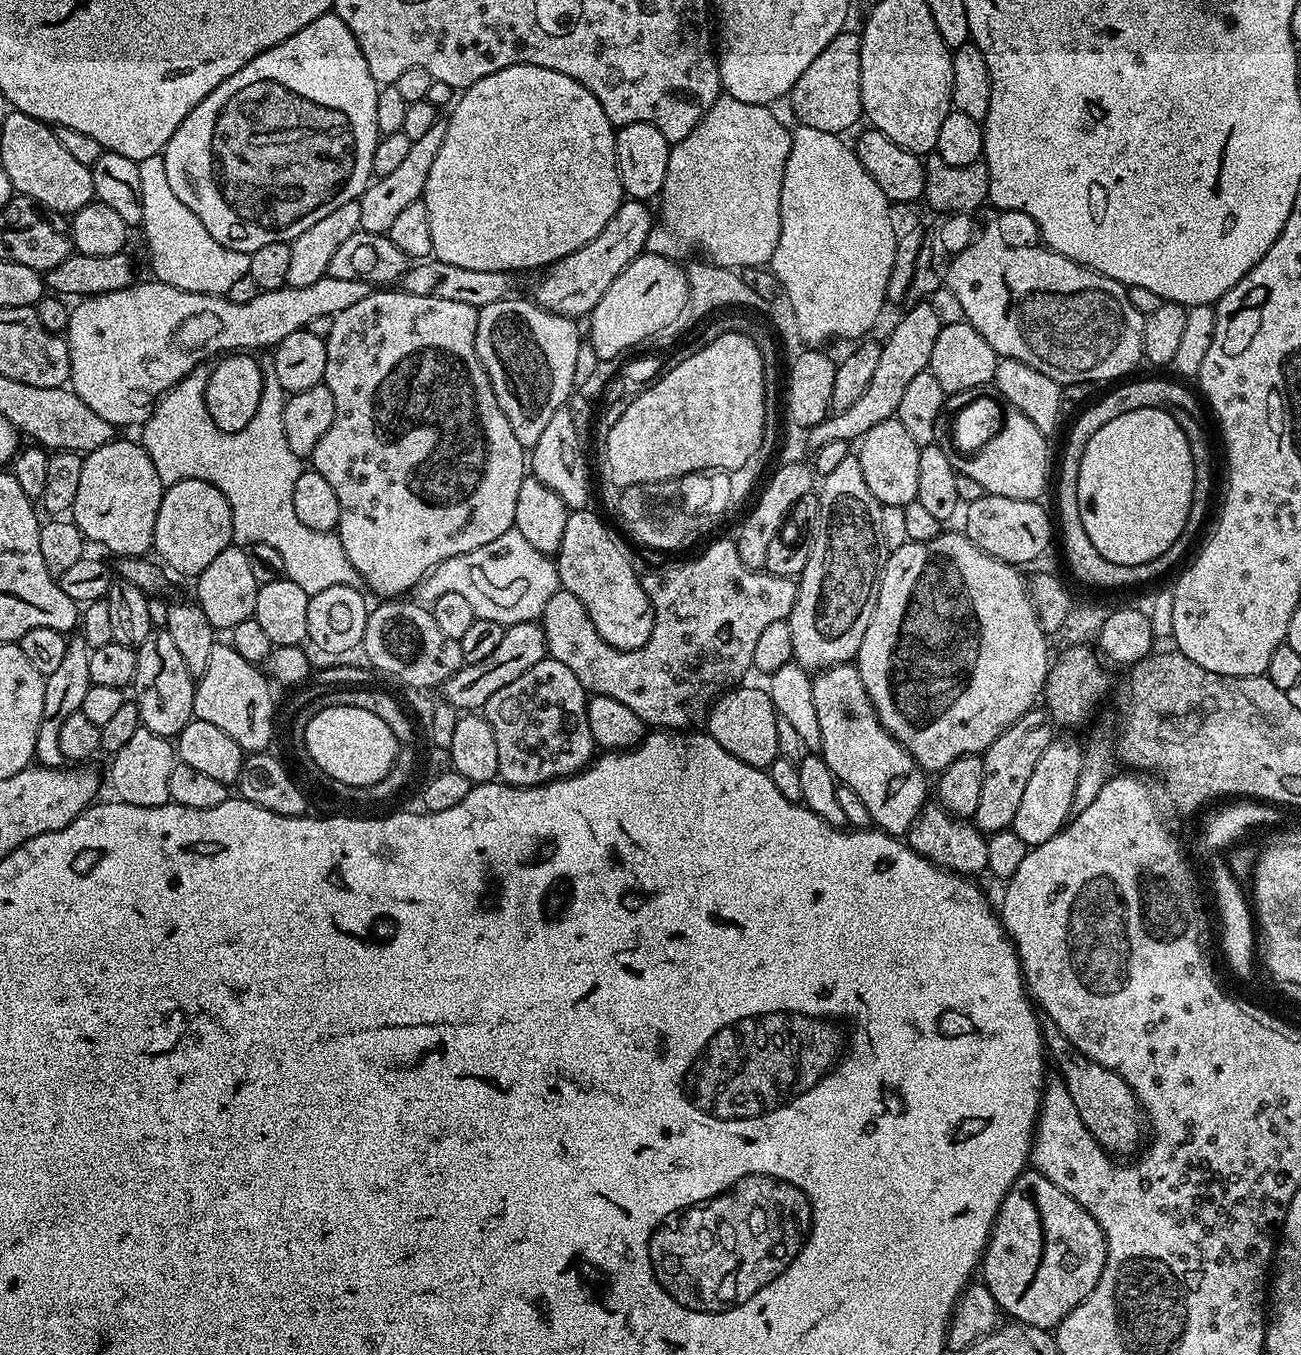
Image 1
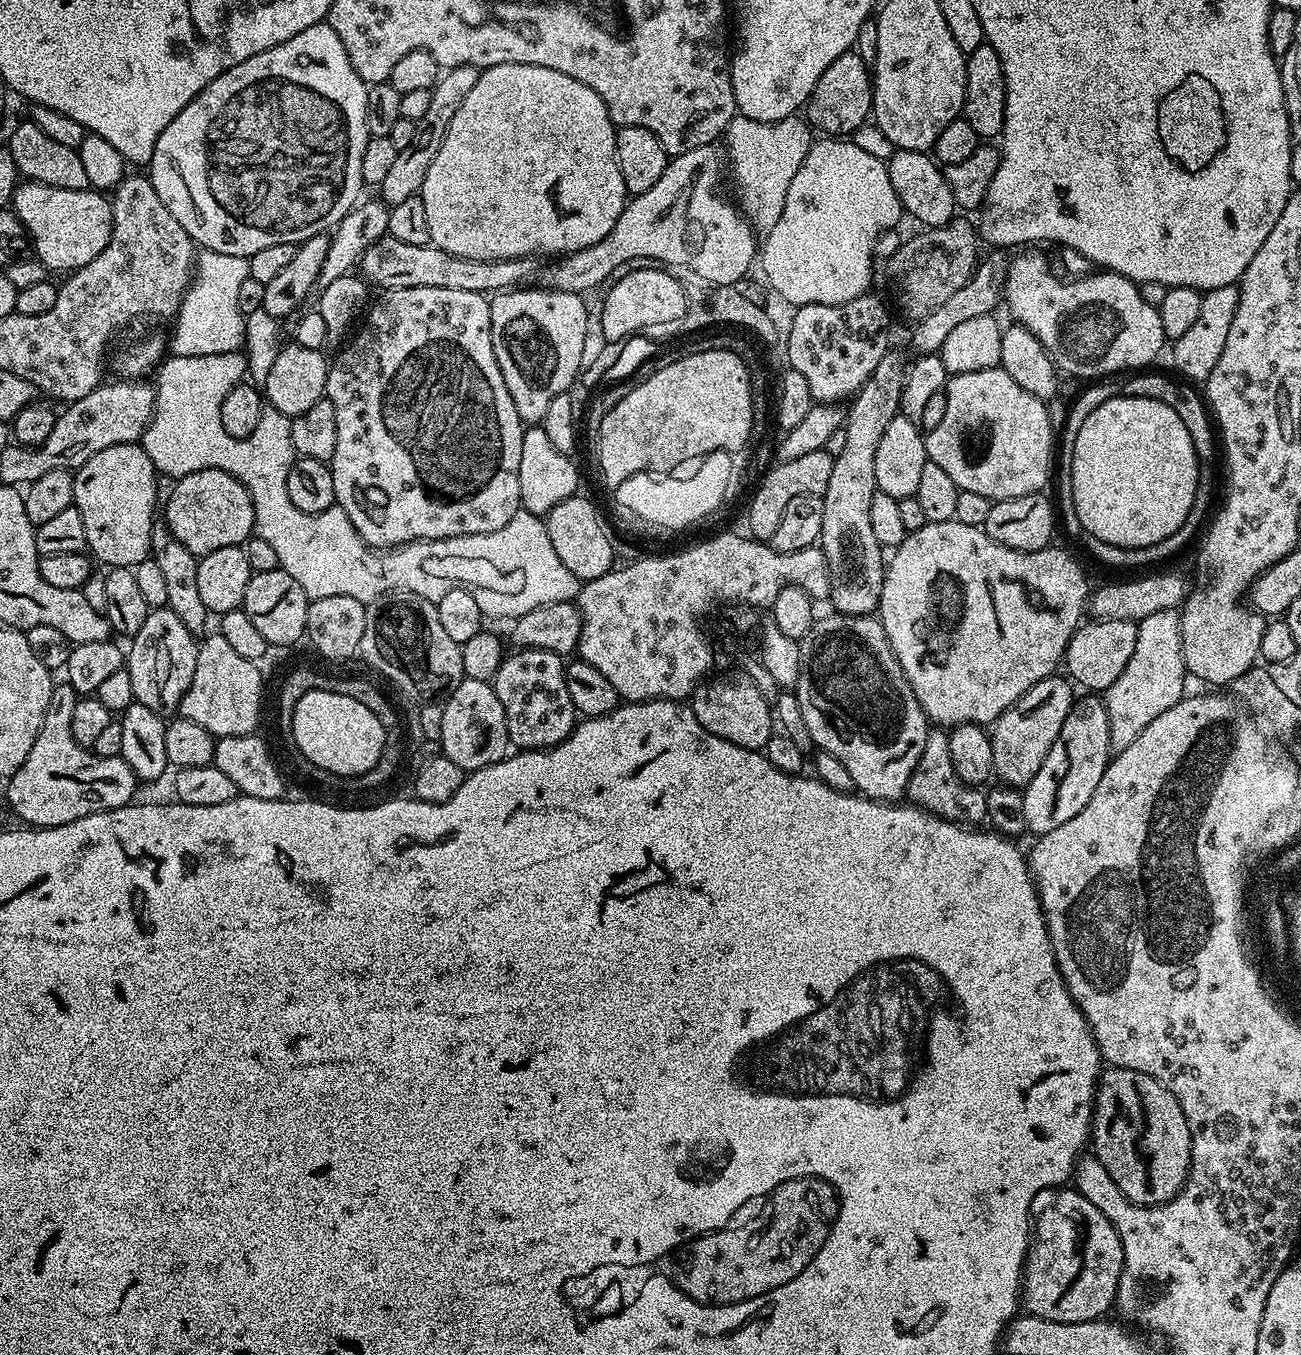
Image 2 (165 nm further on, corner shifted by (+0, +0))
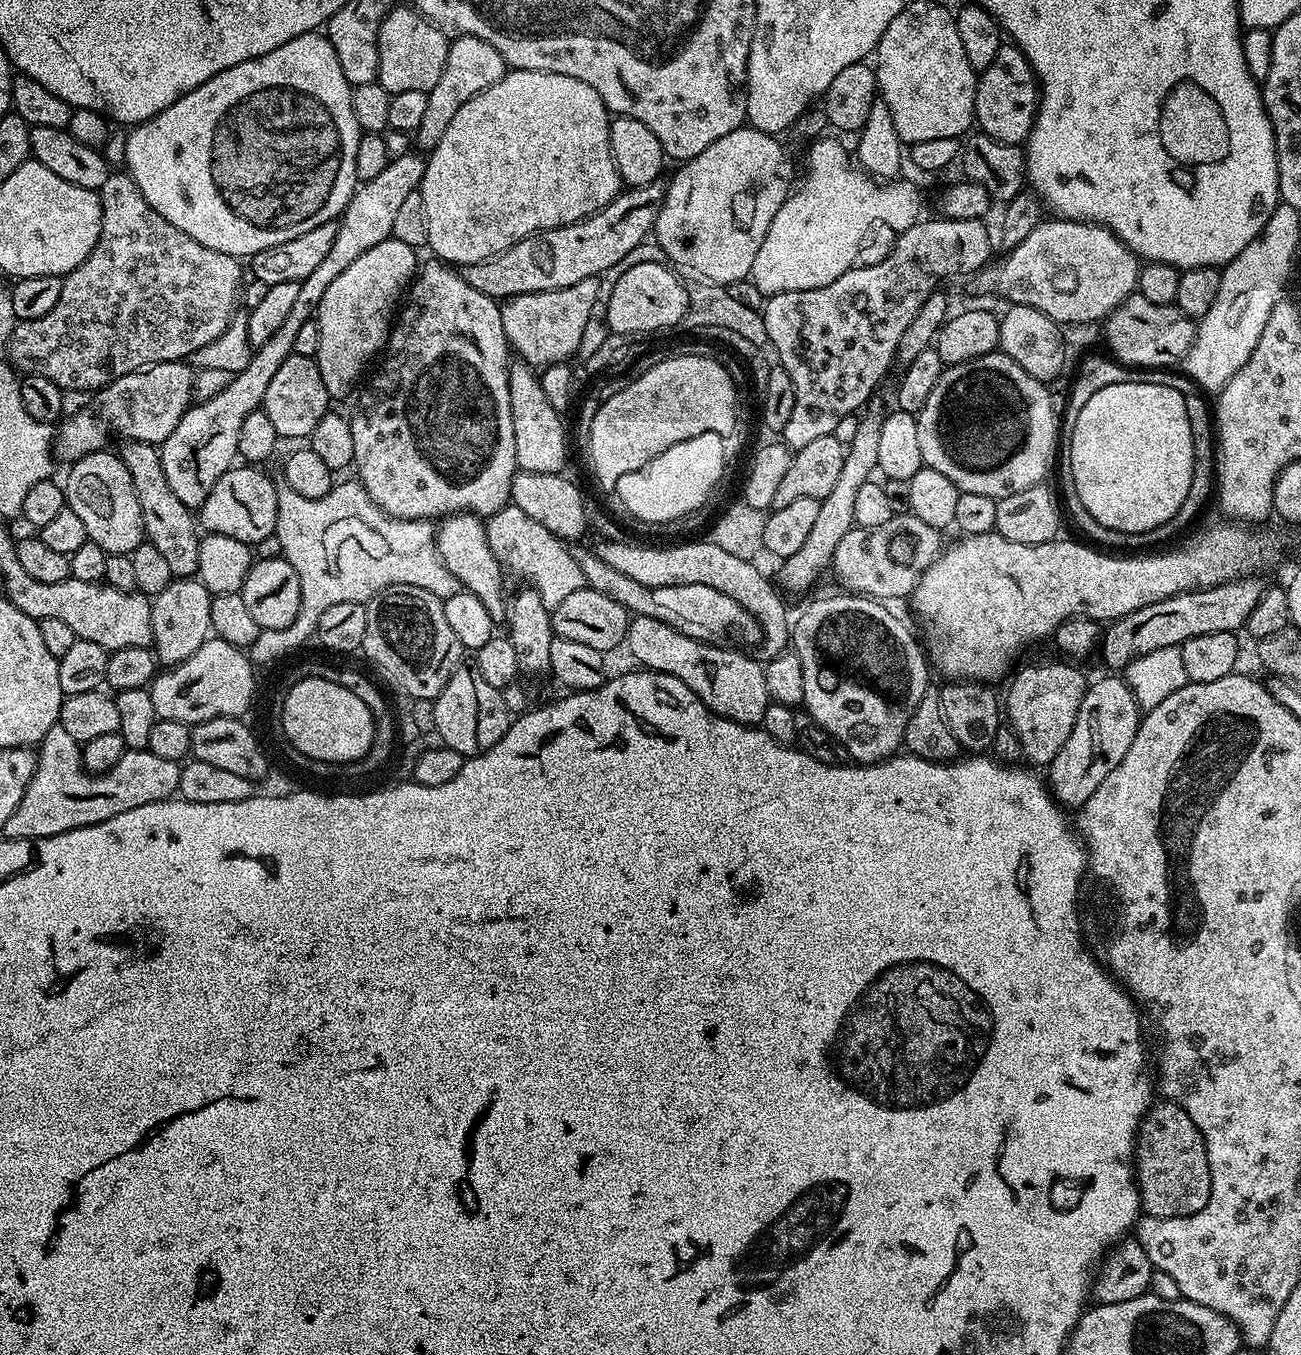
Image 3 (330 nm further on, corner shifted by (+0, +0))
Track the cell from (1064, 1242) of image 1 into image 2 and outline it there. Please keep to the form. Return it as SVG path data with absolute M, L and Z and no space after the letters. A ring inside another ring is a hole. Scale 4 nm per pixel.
M1077 1192L1075 1196L1060 1196L1060 1204L1056 1204L1056 1208L1052 1208L1052 1212L1048 1212L1048 1216L1044 1216L1044 1220L1040 1220L1040 1229L1031 1233L1028 1256L1024 1260L1023 1307L1031 1315L1046 1318L1050 1322L1090 1322L1091 1320L1099 1320L1107 1313L1104 1312L1107 1308L1111 1309L1115 1305L1116 1291L1118 1290L1118 1282L1122 1278L1123 1265L1124 1251L1122 1250L1122 1242L1118 1238L1114 1226L1106 1218L1106 1214L1102 1214L1102 1210L1098 1210L1098 1206L1094 1206L1094 1202L1090 1202L1081 1192Z

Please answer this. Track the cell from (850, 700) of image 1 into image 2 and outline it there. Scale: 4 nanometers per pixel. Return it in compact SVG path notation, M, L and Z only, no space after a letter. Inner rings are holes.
M831 614L815 621L809 632L800 640L800 677L795 686L798 706L802 706L802 719L806 722L806 730L810 730L812 744L821 752L834 754L842 766L854 778L854 789L859 795L868 797L869 800L883 800L885 802L896 802L908 791L910 774L914 774L914 766L918 766L918 758L922 756L922 746L926 744L926 738L930 731L930 721L922 710L914 690L910 686L890 642L886 638L886 630L882 622L872 614L866 616L845 616L843 614Z

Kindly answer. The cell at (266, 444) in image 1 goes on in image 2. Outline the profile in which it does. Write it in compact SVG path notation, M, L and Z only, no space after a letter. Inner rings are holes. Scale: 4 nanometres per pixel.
M243 351L201 356L169 355L159 365L159 372L160 381L155 381L154 384L156 405L142 437L142 446L150 462L154 462L157 473L161 477L179 478L194 474L194 470L213 468L226 470L226 474L238 478L238 482L246 486L254 502L254 535L266 538L266 542L274 546L280 567L294 578L294 582L298 582L298 586L302 586L302 590L306 590L309 601L330 598L334 594L346 594L350 598L358 598L367 606L380 596L387 596L389 592L413 592L435 602L441 600L450 590L461 588L474 594L474 602L478 602L485 617L515 618L550 602L575 601L580 592L581 581L570 574L562 558L558 558L554 542L550 542L547 523L541 517L523 510L516 512L514 518L506 522L506 526L502 526L502 530L494 530L490 534L470 534L445 540L416 540L412 544L390 548L372 548L368 545L360 537L358 530L354 530L350 518L346 518L346 514L338 506L327 508L325 512L318 514L306 514L298 510L298 506L290 502L290 494L286 490L286 478L292 464L298 459L294 442L290 442L292 417L268 406L265 407L262 418L258 418L254 434L239 440L222 430L222 398L226 398L226 394L230 394L233 386L241 383L248 372L248 357Z

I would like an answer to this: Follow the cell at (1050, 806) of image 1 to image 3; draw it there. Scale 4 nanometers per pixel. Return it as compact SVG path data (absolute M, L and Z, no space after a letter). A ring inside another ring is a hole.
M1108 674L1101 680L1092 680L1078 708L1078 718L1066 746L1058 750L1051 764L1047 765L1046 783L1057 804L1065 809L1079 809L1102 786L1102 778L1126 758L1126 750L1134 742L1142 719L1140 702L1136 700L1132 687L1120 674Z

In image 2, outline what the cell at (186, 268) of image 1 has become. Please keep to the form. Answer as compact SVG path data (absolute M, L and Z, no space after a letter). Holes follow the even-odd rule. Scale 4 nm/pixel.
M207 250L197 255L192 283L174 317L176 329L172 332L172 344L170 340L171 355L230 354L245 347L246 313L238 310L238 293L247 277L248 261L243 256Z

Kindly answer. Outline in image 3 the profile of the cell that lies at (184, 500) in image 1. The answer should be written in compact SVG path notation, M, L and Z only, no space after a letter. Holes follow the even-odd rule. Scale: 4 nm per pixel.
M256 466L231 467L214 483L205 498L204 504L198 508L198 520L205 533L226 534L226 538L238 538L238 542L246 542L255 546L262 538L273 535L278 518L278 487L266 473L260 472Z

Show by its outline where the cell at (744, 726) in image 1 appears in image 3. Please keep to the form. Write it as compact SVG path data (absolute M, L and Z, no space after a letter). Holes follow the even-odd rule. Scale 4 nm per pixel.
M642 616L631 617L628 623L628 633L624 635L623 647L637 660L639 667L654 672L665 672L690 686L694 694L706 705L715 716L733 720L739 724L756 726L761 723L766 714L766 706L770 703L766 690L766 674L764 664L755 655L747 656L744 652L735 652L732 648L719 648L719 643L692 640L686 634L680 633L674 626L659 621L658 618Z

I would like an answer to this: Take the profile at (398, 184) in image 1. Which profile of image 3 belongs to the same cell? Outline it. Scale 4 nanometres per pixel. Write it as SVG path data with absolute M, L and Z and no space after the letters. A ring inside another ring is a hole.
M473 36L455 37L448 45L446 67L442 69L438 83L427 93L426 111L421 124L416 127L414 133L415 147L424 154L433 152L438 142L442 142L442 137L446 135L446 129L450 126L454 114L458 114L458 110L462 110L462 106L466 106L470 98L494 86L494 82L498 82L504 76L505 71L506 65L502 54L498 54L498 50L490 46L490 42L482 42L482 38Z

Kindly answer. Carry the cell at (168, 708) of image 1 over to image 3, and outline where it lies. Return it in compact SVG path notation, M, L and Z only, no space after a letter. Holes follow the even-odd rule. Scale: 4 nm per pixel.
M173 578L162 594L151 597L154 638L152 648L161 665L175 666L182 663L202 642L210 639L210 602L213 595L202 586L198 578Z

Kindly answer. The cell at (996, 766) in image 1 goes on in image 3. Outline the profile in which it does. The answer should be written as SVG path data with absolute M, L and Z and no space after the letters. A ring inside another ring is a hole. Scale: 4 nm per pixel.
M1064 663L1068 664L1032 664L1029 668L1022 669L1020 673L1017 671L1011 677L1013 680L1012 685L1008 688L1008 700L1006 696L1006 720L1018 734L1018 742L1022 742L1023 759L1032 766L1051 764L1053 758L1058 754L1058 750L1062 750L1062 746L1066 746L1066 738L1070 738L1070 730L1074 730L1074 722L1078 718L1078 708L1082 706L1082 698L1088 689L1089 681L1084 680L1083 674L1072 665L1075 663Z

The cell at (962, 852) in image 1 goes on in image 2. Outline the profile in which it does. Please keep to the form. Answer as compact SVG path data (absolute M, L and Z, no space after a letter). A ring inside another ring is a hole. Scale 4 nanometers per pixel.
M944 730L929 731L926 744L922 746L922 756L918 758L918 766L914 766L914 774L910 774L906 800L909 805L923 808L925 812L933 812L955 824L980 826L988 818L985 793L979 787L962 782L962 778L958 778L954 771L948 732Z

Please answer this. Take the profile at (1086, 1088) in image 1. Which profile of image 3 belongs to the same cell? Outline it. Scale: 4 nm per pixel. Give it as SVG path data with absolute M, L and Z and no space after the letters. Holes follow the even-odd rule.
M1159 1101L1144 1116L1137 1133L1134 1174L1140 1191L1141 1211L1147 1216L1189 1216L1204 1209L1209 1201L1210 1172L1204 1136L1190 1116L1172 1101Z

